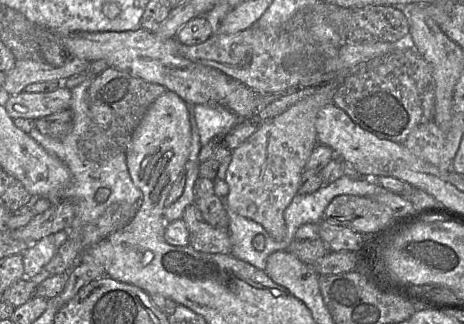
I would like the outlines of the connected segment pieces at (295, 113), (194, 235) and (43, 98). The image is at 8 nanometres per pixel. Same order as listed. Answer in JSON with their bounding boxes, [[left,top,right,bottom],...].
[[222,42,397,241],[183,204,231,254],[5,85,72,119]]

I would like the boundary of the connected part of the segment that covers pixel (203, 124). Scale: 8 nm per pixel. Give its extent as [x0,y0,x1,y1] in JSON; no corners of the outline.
[193,104,239,146]

